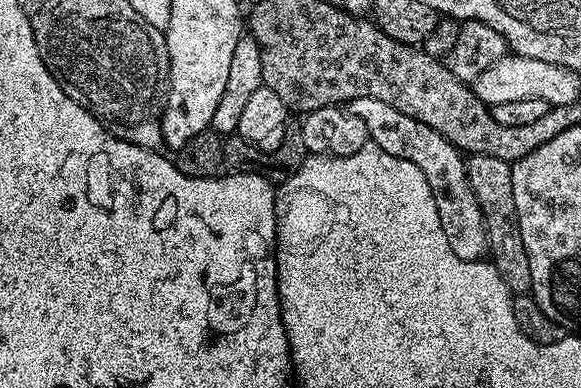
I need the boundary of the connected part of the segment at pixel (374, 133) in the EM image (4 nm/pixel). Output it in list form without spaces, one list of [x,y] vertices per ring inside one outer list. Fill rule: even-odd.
[[[354,100],[350,104],[350,113],[358,116],[362,124],[366,124],[371,145],[390,152],[390,156],[410,160],[410,164],[418,164],[418,168],[422,168],[426,184],[430,184],[434,192],[434,200],[438,204],[438,220],[442,220],[442,232],[446,232],[446,240],[450,240],[454,256],[471,262],[483,259],[488,254],[486,224],[482,208],[478,208],[474,188],[470,186],[468,163],[461,150],[450,144],[446,136],[434,132],[434,128],[414,120],[414,116],[398,112],[398,108],[390,104],[382,104],[382,100]]]

